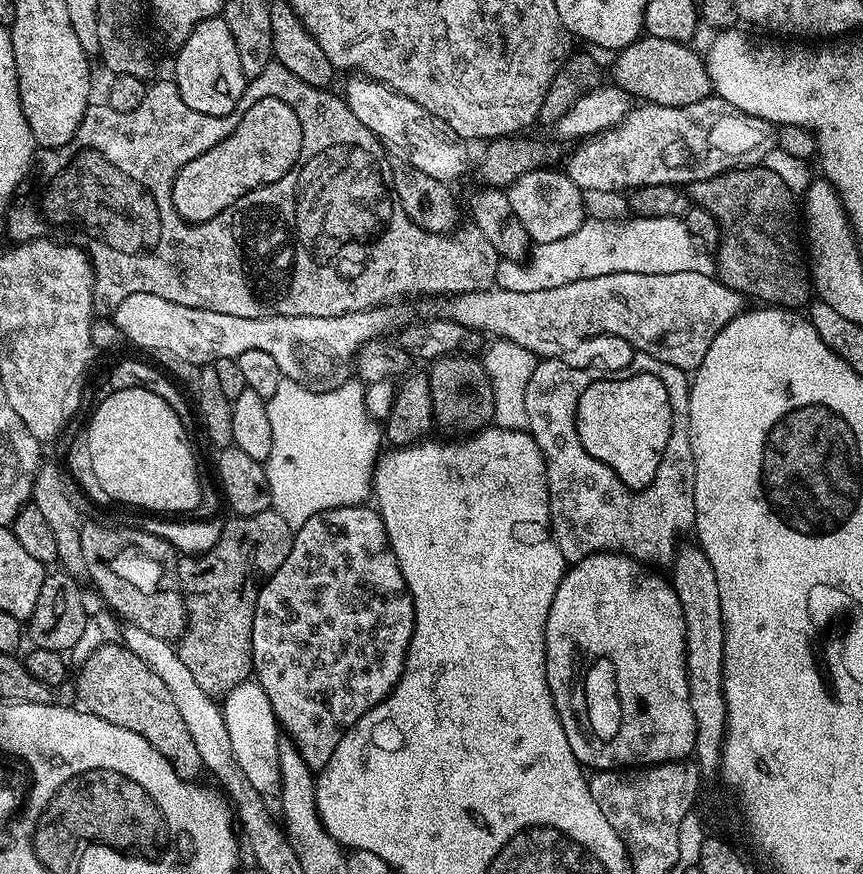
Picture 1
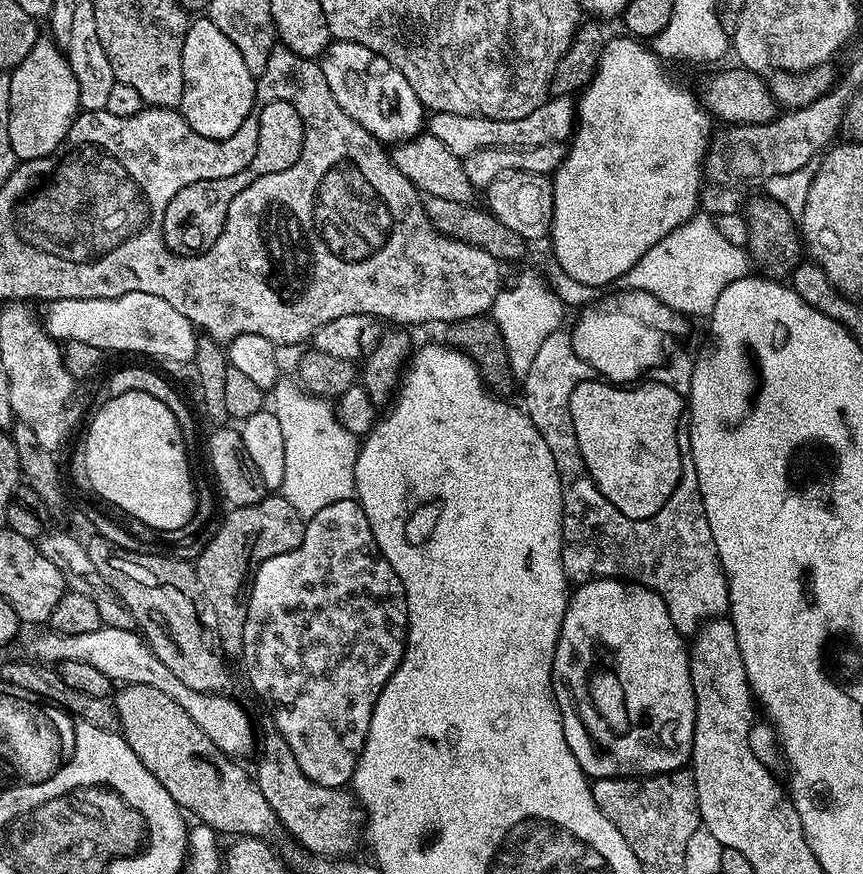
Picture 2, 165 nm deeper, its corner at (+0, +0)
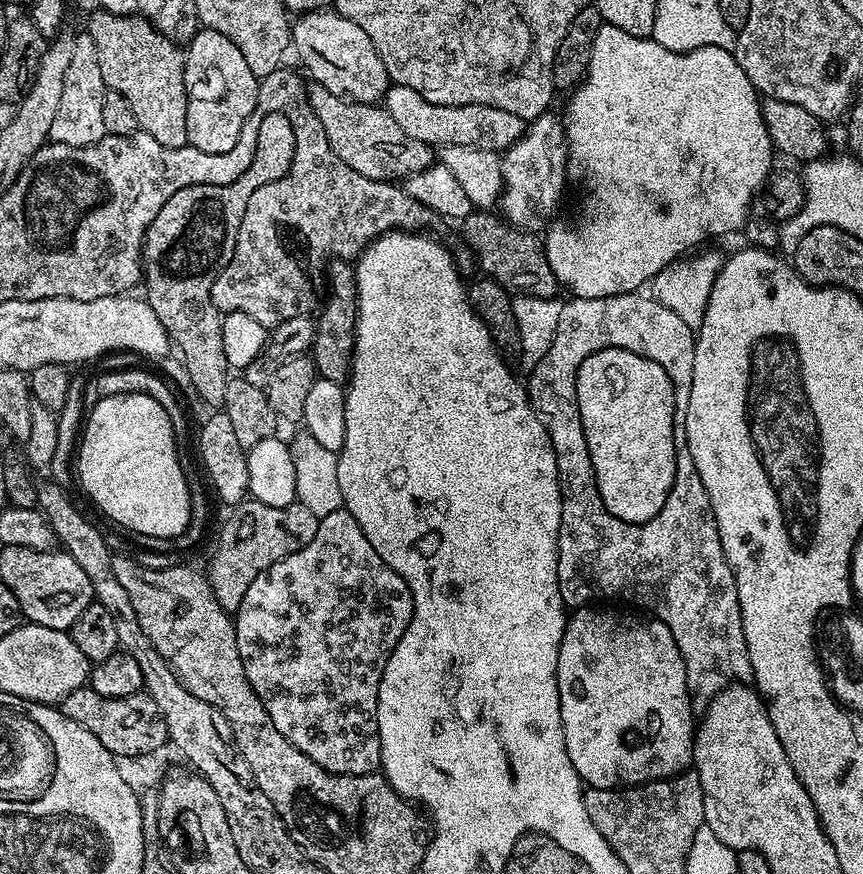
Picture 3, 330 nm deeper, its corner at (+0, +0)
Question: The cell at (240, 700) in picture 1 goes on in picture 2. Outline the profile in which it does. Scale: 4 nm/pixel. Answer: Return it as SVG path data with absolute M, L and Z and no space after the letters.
M102 626L98 630L90 630L90 634L62 634L51 630L44 630L41 636L36 636L32 640L31 655L37 661L49 666L58 666L63 660L72 662L86 662L94 666L97 670L102 670L106 678L110 678L117 685L142 684L154 686L156 690L162 690L162 694L174 698L190 718L194 718L198 730L233 758L244 758L248 756L258 744L258 736L252 733L252 720L248 717L248 712L236 700L231 700L228 694L215 694L213 692L199 692L190 690L186 682L181 682L174 670L166 670L162 662L152 652L147 640L132 628L110 628Z

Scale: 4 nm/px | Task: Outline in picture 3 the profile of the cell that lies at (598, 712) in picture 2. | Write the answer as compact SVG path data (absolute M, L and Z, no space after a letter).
M585 606L577 608L567 617L562 634L562 642L558 650L558 694L560 695L560 713L566 738L566 754L570 754L570 762L574 762L574 770L581 781L590 788L622 788L638 784L649 784L652 780L667 780L670 776L678 776L689 771L692 764L692 745L694 743L694 709L692 696L688 693L686 682L686 666L678 646L674 642L674 634L670 634L670 626L666 626L655 618L627 616L624 612L607 612L604 606Z

